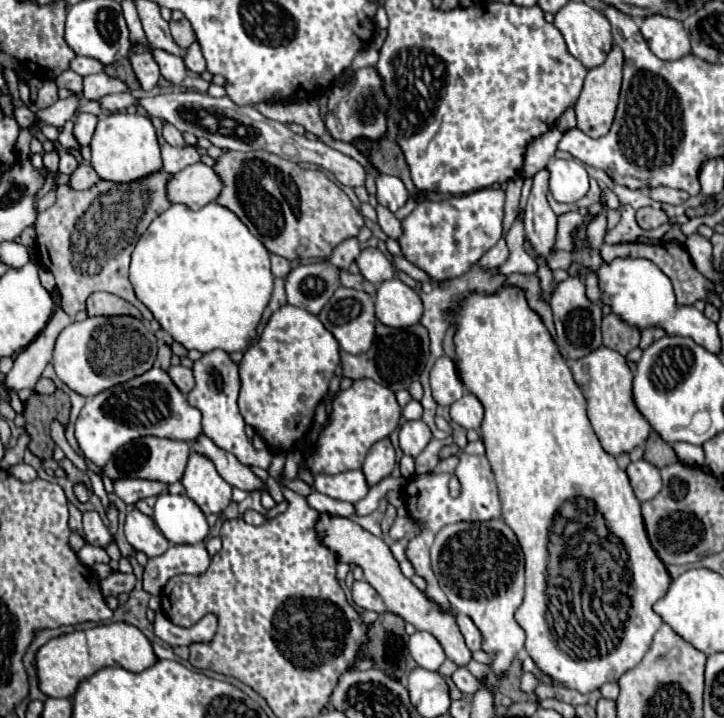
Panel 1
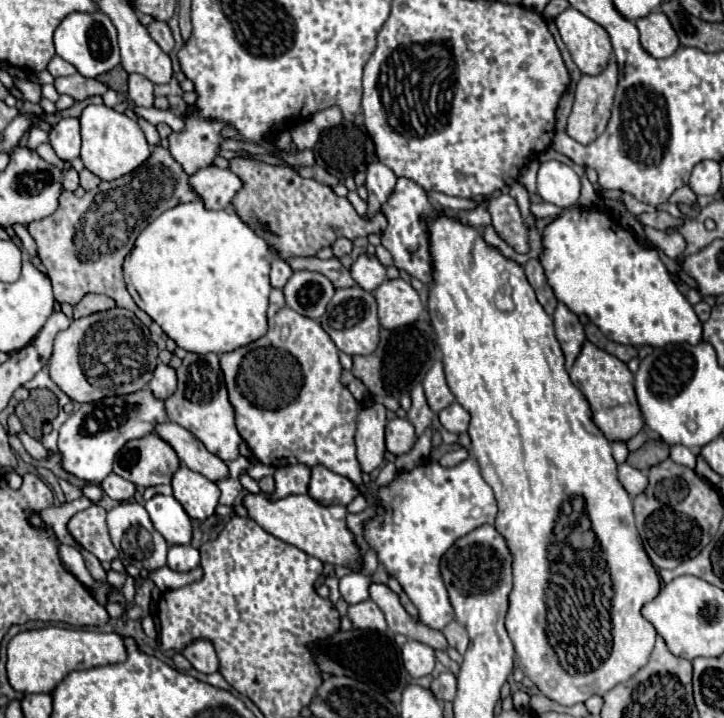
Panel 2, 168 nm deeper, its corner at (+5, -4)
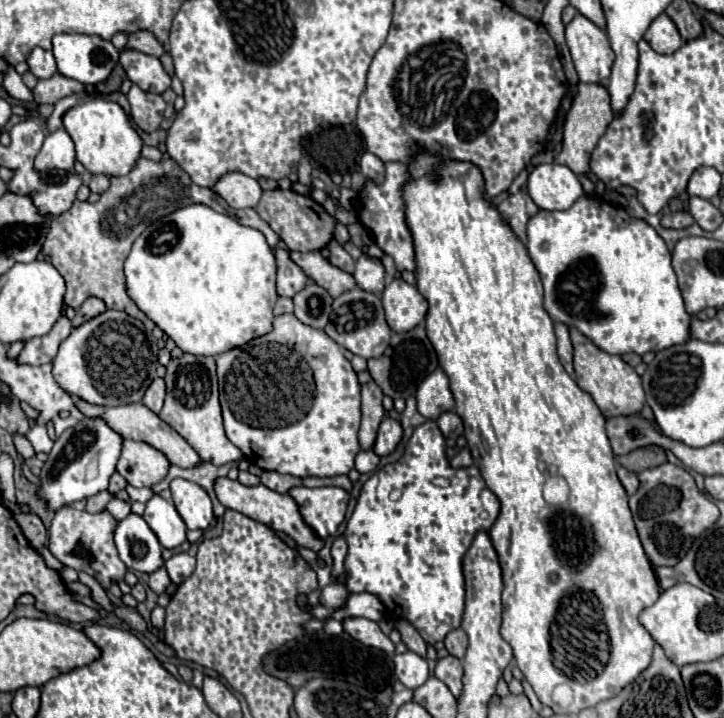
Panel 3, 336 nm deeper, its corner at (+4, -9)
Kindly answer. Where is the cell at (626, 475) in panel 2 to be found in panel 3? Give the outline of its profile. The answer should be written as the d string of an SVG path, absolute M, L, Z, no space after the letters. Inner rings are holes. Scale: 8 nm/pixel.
M618 464L618 478L622 482L622 486L626 488L626 492L632 496L638 490L638 476L634 472L628 472L624 466Z

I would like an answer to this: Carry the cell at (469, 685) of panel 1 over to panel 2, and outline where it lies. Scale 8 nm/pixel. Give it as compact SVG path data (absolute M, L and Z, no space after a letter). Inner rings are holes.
M445 671L437 679L433 679L429 689L437 701L453 701L457 693L457 679L451 671Z

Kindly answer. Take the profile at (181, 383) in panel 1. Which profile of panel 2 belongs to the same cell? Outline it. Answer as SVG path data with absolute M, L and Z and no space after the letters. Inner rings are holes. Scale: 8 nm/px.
M159 363L157 369L155 369L155 373L153 373L153 379L149 381L151 393L157 399L167 399L167 397L171 397L171 393L175 393L175 387L177 387L175 369L171 369L165 363Z

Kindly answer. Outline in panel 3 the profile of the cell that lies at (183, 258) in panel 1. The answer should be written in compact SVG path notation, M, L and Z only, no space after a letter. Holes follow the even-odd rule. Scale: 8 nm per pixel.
M204 204L184 206L152 222L134 242L126 262L126 290L136 306L176 342L182 352L218 356L272 330L276 294L276 258L262 232L238 224Z

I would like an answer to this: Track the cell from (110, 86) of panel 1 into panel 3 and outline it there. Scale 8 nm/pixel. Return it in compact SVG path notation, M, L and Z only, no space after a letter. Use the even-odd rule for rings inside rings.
M54 74L48 80L38 80L34 88L34 100L38 104L56 104L60 98L70 94L84 94L84 84L62 74Z

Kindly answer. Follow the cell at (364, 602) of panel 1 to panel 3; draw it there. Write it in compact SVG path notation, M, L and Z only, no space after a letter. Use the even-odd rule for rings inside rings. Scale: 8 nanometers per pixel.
M344 618L342 626L354 640L358 640L358 642L362 642L366 646L384 650L386 654L394 652L392 640L380 630L378 622L368 620L368 618Z

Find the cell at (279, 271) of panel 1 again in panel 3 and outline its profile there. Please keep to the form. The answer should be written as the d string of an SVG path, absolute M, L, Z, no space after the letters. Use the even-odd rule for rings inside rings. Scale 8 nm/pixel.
M284 246L276 248L276 262L278 262L278 280L276 280L276 288L278 288L278 296L288 296L292 298L298 290L304 288L306 284L306 276L304 272L288 258L288 250Z

